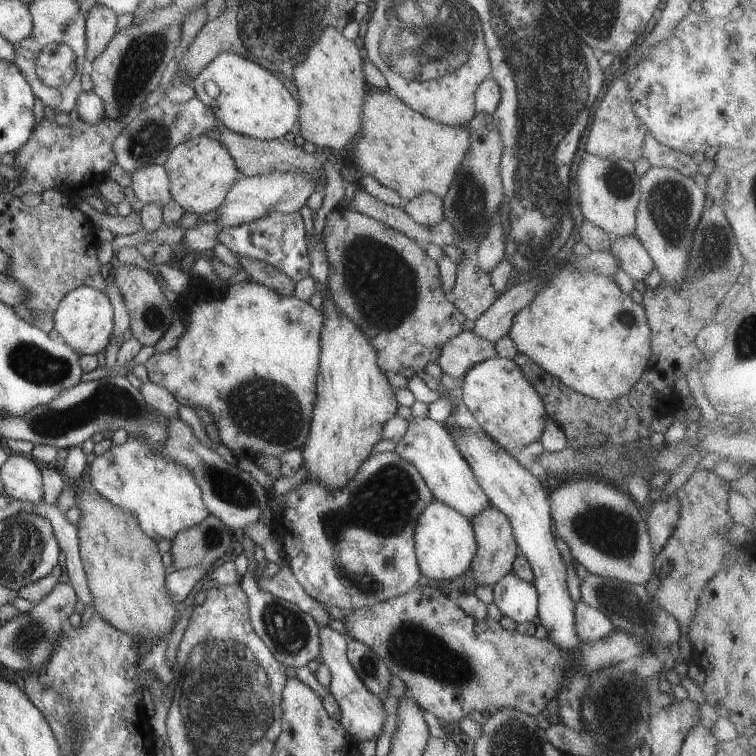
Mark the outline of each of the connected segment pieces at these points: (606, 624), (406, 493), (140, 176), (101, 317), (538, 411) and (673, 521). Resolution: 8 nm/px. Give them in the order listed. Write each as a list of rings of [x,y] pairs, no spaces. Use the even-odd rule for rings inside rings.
[[[581,600],[575,603],[576,634],[583,643],[596,642],[612,634],[615,626],[612,626],[611,618],[608,618],[600,610],[588,606]]]
[[[380,452],[379,454],[370,455],[362,462],[360,468],[354,474],[354,478],[344,488],[340,488],[340,490],[328,492],[318,480],[305,479],[301,484],[296,485],[296,487],[292,488],[278,500],[278,505],[281,509],[276,514],[273,514],[274,518],[271,520],[270,526],[272,534],[282,541],[284,561],[288,562],[292,574],[298,579],[298,582],[306,590],[306,593],[324,605],[336,606],[344,610],[344,612],[349,613],[354,608],[374,608],[380,602],[386,602],[386,600],[392,600],[397,596],[402,596],[418,586],[422,572],[420,572],[420,566],[418,566],[418,560],[415,554],[414,533],[420,514],[428,506],[428,502],[432,502],[433,499],[432,491],[426,486],[426,482],[424,482],[420,471],[413,464],[410,464],[404,458],[400,458],[400,455],[396,452]]]
[[[158,164],[142,166],[133,172],[130,188],[134,191],[135,197],[144,205],[154,202],[163,207],[173,199],[168,173],[164,166]]]
[[[79,286],[68,292],[53,314],[54,328],[72,350],[79,355],[96,355],[104,351],[113,337],[114,308],[107,293],[89,286]]]
[[[494,357],[472,366],[464,375],[460,401],[472,412],[481,430],[510,454],[538,442],[546,428],[548,412],[544,402],[513,359]]]
[[[676,494],[663,500],[652,503],[650,512],[645,514],[650,532],[651,546],[656,554],[665,544],[668,538],[674,534],[678,520],[680,520],[680,502]]]

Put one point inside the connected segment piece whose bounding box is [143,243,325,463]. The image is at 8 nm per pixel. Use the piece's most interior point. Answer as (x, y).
(250, 355)

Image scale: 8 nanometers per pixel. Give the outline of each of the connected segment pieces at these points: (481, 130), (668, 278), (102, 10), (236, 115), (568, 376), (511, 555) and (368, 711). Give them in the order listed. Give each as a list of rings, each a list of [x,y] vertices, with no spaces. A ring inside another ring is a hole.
[[[475,112],[472,120],[468,122],[470,130],[470,146],[466,150],[466,156],[460,164],[454,180],[443,196],[444,216],[448,222],[452,222],[456,234],[464,240],[482,242],[494,222],[494,216],[498,212],[498,206],[502,202],[502,178],[500,178],[500,158],[502,158],[502,138],[500,132],[494,126],[494,116]]]
[[[650,167],[645,174],[640,176],[640,184],[641,198],[636,210],[635,234],[654,261],[656,270],[662,274],[663,284],[678,286],[688,278],[685,271],[686,260],[688,260],[694,232],[704,212],[705,189],[700,189],[690,177],[666,167]]]
[[[100,4],[90,8],[86,19],[86,54],[87,69],[93,60],[102,54],[116,34],[118,14],[112,8]]]
[[[222,52],[218,54],[190,85],[195,90],[195,96],[198,97],[212,112],[215,112],[216,119],[223,122],[226,128],[229,128],[236,134],[241,134],[256,140],[269,141],[282,139],[296,120],[299,119],[299,104],[293,98],[290,91],[278,78],[267,68],[260,66],[257,62],[250,61],[236,53]]]
[[[566,266],[566,268],[560,268],[560,270],[554,268],[550,271],[550,274],[552,274],[552,280],[532,298],[532,302],[528,306],[517,312],[517,316],[514,317],[512,323],[512,328],[508,330],[508,336],[516,345],[518,354],[528,357],[532,362],[535,362],[542,368],[542,370],[546,370],[548,374],[552,374],[552,376],[556,377],[562,384],[568,386],[568,388],[597,401],[615,401],[616,398],[632,390],[632,387],[640,380],[642,374],[644,374],[650,360],[652,352],[651,328],[643,304],[636,303],[630,294],[623,293],[614,278],[604,276],[604,274],[596,274],[592,270],[580,272],[574,266]]]
[[[488,504],[480,514],[471,520],[477,540],[477,551],[471,562],[474,580],[482,586],[493,586],[513,570],[514,560],[519,553],[519,546],[514,538],[514,530],[508,516],[504,516],[492,504]]]
[[[329,626],[319,628],[318,636],[320,636],[319,659],[326,664],[330,674],[332,674],[330,692],[342,711],[340,722],[344,726],[344,730],[348,732],[350,738],[354,738],[356,744],[366,740],[377,742],[383,732],[384,723],[388,716],[383,708],[383,700],[366,688],[364,682],[360,680],[360,677],[352,668],[347,655],[348,638],[344,638],[340,632],[334,631]]]

